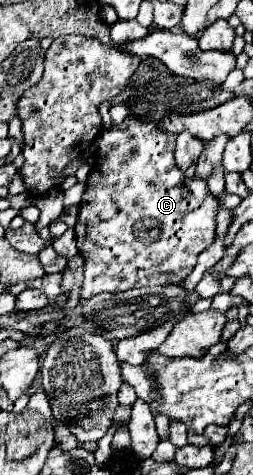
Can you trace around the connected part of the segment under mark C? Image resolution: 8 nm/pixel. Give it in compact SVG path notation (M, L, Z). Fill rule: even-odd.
M126 117L120 125L104 129L98 137L98 155L86 181L80 203L78 223L74 227L78 253L84 259L82 297L90 299L104 291L126 291L144 285L178 285L196 265L198 255L214 243L218 201L202 179L186 179L174 163L176 135L164 133L154 123L142 123Z

